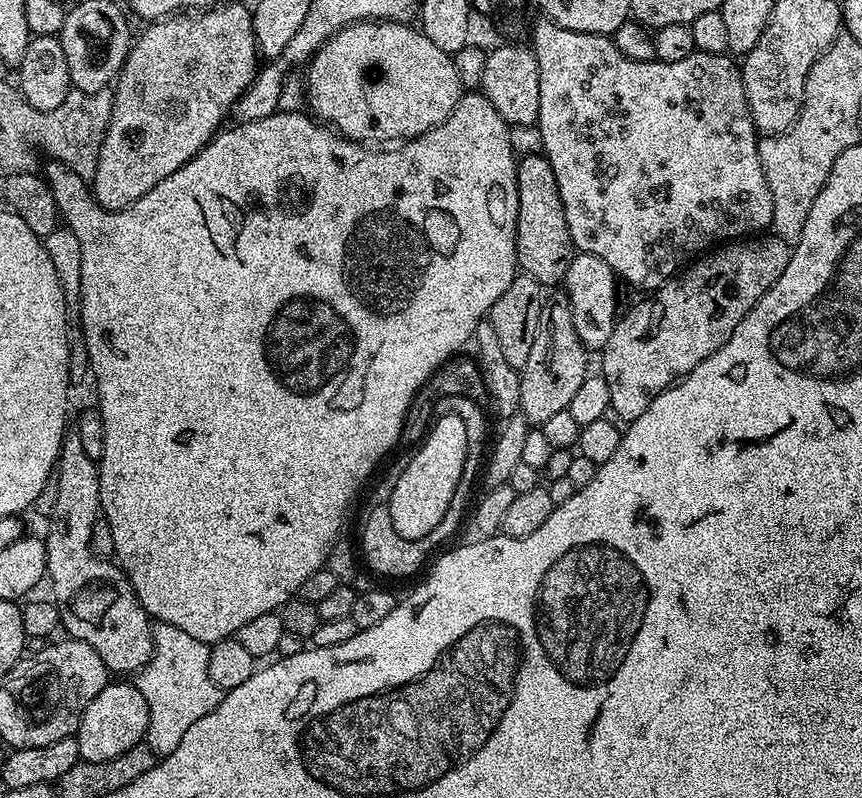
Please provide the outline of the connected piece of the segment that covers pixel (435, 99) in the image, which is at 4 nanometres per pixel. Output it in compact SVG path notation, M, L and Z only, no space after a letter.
M361 22L352 24L349 28L344 28L341 32L335 32L324 45L312 55L311 60L306 65L306 104L310 109L311 115L315 119L333 127L342 136L347 136L349 140L361 142L376 142L372 140L396 140L392 142L403 142L420 136L423 132L429 132L434 126L446 122L458 106L462 95L462 87L459 80L458 70L451 55L444 53L434 46L426 34L421 32L419 27L407 24L393 24L391 22Z

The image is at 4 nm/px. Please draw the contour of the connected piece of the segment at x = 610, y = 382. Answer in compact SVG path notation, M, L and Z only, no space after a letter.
M760 234L755 238L728 242L701 255L661 288L645 295L648 297L641 304L634 305L625 316L623 313L616 320L610 338L602 344L602 375L606 378L606 386L610 386L610 402L619 411L619 416L629 422L638 419L658 393L665 392L681 376L694 370L698 362L710 358L714 350L721 348L734 334L738 322L742 322L742 318L746 318L749 310L760 301L762 294L766 294L766 290L770 290L770 286L782 278L782 270L786 270L786 262L790 262L791 257L790 245L775 234Z

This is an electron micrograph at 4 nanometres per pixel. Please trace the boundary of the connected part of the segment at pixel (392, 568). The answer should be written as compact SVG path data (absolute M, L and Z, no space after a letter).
M466 470L462 474L462 478L458 482L458 490L454 490L454 498L446 510L446 518L442 518L442 522L438 522L438 526L434 526L434 530L430 530L430 534L426 534L426 538L418 538L417 540L402 538L402 534L398 534L398 530L394 530L394 522L390 522L390 510L387 503L380 502L380 504L374 505L364 520L364 529L360 532L360 542L358 540L358 548L362 553L363 563L365 565L368 563L380 576L414 575L424 563L426 563L425 565L429 563L428 555L439 544L446 543L455 534L456 527L459 526L460 519L464 516L464 511L467 508L469 511L468 495L472 492L472 483L475 480L478 480L478 476L477 473L475 476L472 470Z

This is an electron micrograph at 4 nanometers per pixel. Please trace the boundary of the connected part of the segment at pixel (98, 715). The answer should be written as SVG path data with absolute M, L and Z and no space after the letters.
M109 682L86 706L82 722L76 731L80 759L86 762L110 762L118 754L126 754L134 745L141 743L148 734L148 707L146 698L136 689L135 683L116 684Z

